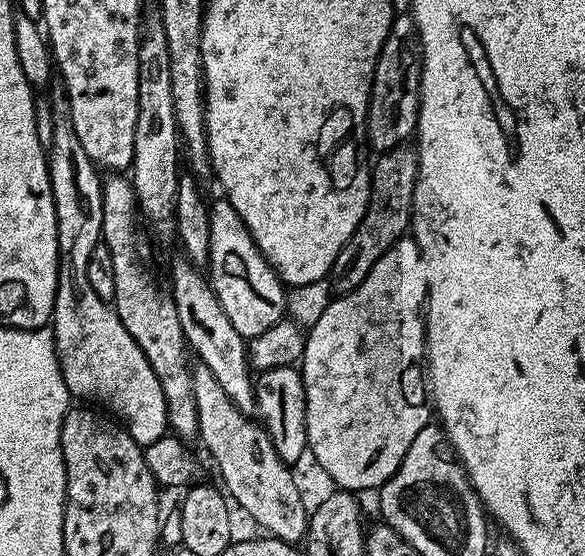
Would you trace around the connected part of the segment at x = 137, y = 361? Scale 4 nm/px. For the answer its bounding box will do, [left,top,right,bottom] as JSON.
[45,73,168,447]

